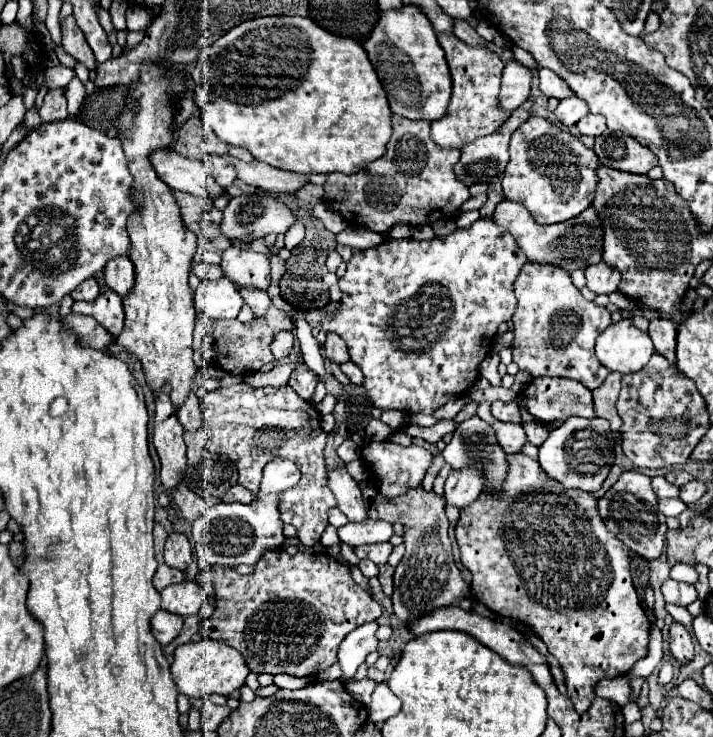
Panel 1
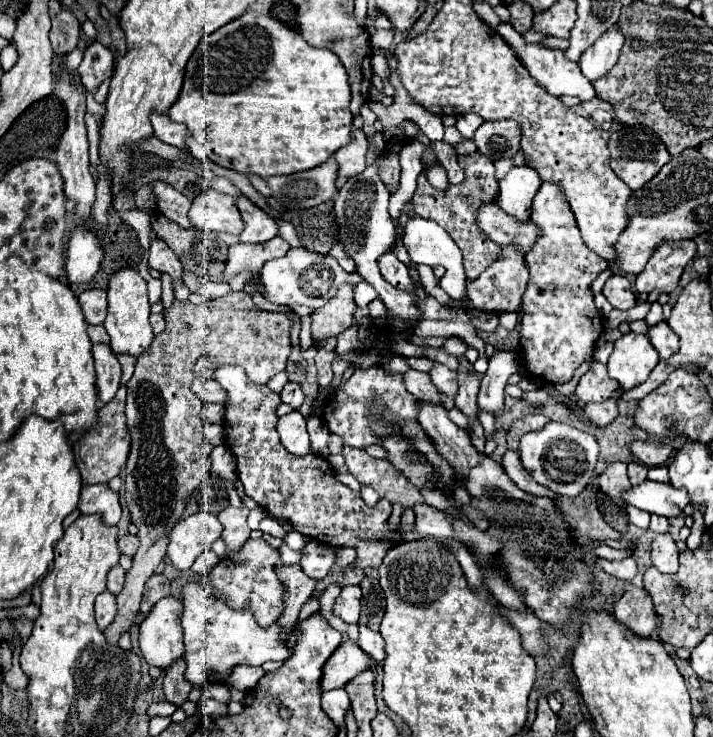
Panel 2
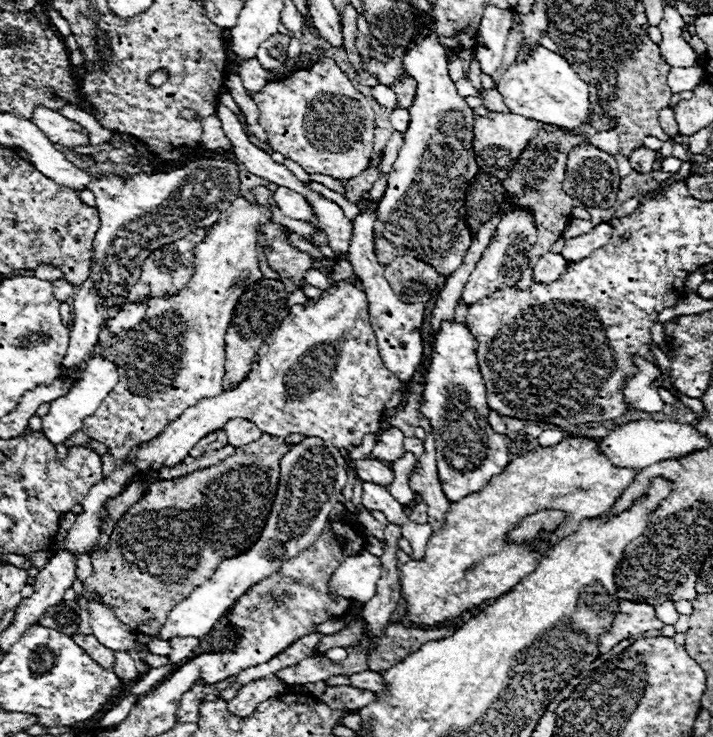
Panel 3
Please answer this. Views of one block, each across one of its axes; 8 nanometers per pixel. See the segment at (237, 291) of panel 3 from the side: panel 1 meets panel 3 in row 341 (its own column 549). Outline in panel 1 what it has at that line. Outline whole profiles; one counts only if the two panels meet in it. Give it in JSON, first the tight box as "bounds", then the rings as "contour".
{"bounds":[502,116,600,224],"contour":[[[530,116],[512,134],[508,150],[510,162],[502,178],[504,198],[526,206],[538,224],[566,222],[590,206],[598,182],[594,170],[600,162],[580,138],[552,124],[550,118]]]}

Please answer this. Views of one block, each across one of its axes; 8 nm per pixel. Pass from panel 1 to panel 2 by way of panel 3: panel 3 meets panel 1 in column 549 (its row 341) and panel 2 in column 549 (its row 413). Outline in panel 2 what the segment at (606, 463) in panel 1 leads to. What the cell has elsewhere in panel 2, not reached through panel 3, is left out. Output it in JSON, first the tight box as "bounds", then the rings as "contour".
{"bounds":[518,422,600,496],"contour":[[[548,422],[542,430],[528,432],[522,436],[518,450],[524,468],[534,476],[534,480],[558,496],[578,496],[588,486],[600,456],[600,444],[592,434],[562,422]]]}

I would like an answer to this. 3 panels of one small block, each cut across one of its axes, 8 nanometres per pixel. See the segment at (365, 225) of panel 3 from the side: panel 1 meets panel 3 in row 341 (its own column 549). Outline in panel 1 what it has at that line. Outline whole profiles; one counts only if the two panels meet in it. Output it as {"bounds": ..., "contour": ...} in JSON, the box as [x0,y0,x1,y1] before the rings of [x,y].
{"bounds":[520,378,596,422],"contour":[[[534,378],[520,398],[526,410],[540,422],[556,422],[570,416],[596,416],[592,406],[592,390],[568,378]]]}

